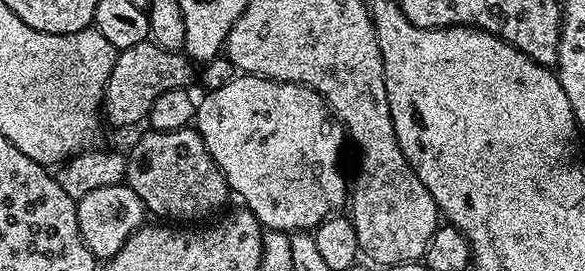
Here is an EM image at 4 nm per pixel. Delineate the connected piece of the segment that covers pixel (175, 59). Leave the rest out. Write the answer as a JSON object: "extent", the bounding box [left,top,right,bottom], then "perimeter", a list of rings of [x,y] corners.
{"extent":[104,40,195,126],"perimeter":[[[147,40],[136,44],[132,48],[121,51],[115,57],[114,67],[112,68],[112,76],[110,83],[106,85],[106,96],[104,99],[105,117],[110,117],[110,122],[114,126],[134,126],[138,121],[145,119],[149,115],[152,104],[156,100],[156,96],[169,90],[177,90],[179,88],[189,87],[191,84],[190,77],[195,77],[191,59],[187,58],[185,53],[175,52],[173,50],[165,50],[160,48],[152,40]]]}

